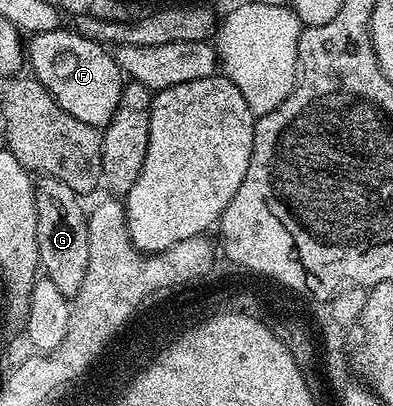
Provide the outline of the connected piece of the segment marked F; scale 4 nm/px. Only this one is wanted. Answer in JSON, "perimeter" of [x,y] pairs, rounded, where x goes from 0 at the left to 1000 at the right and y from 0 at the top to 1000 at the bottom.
{"perimeter":[[[188,71],[81,84],[64,116],[64,145],[76,182],[109,207],[145,259],[216,308],[267,315],[282,305],[288,278],[308,249],[318,187],[290,150],[285,128],[239,96],[219,96]]]}

